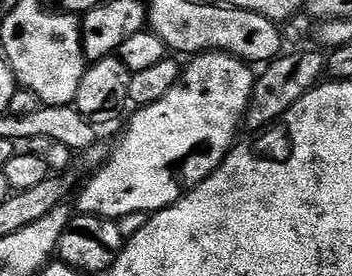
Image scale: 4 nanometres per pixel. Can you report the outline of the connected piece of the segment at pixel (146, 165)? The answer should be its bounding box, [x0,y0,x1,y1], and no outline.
[76,51,255,221]

